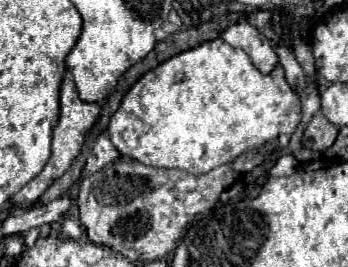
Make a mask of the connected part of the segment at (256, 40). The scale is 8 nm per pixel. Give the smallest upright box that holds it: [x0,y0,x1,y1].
[221,22,279,74]

